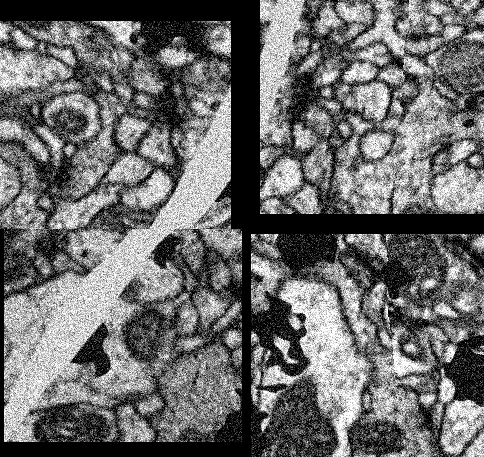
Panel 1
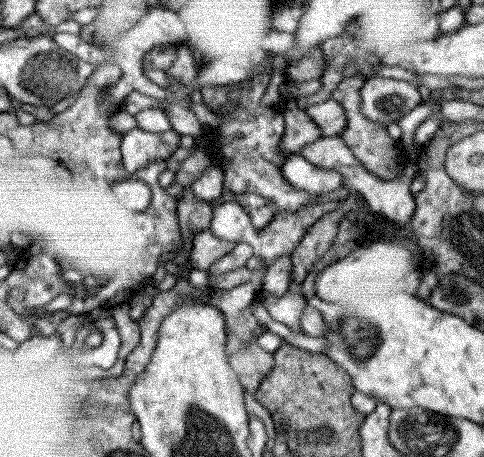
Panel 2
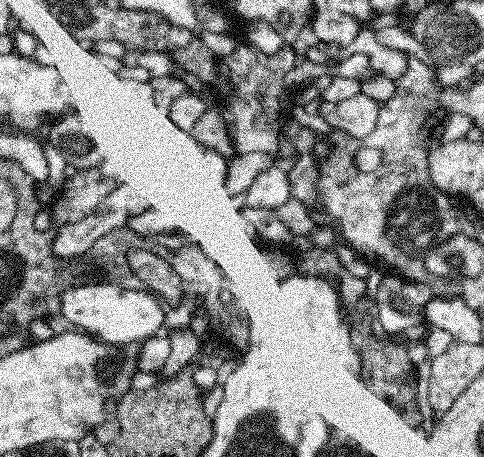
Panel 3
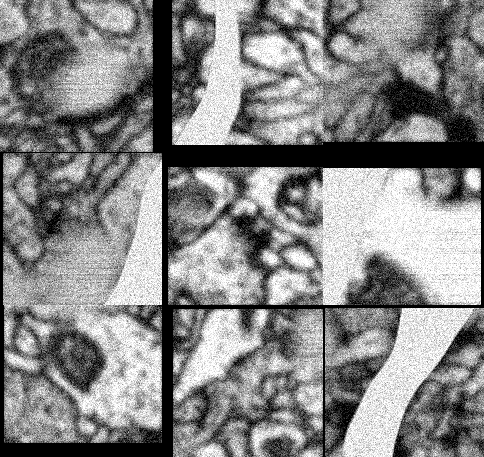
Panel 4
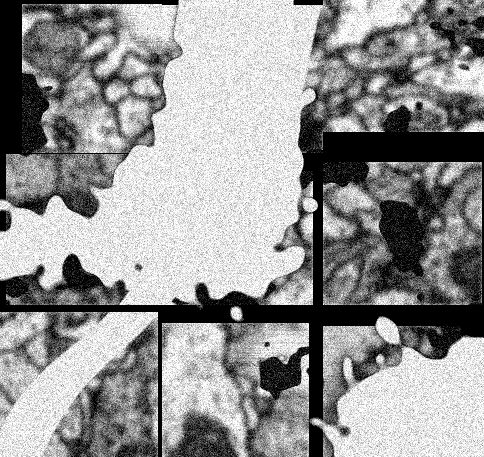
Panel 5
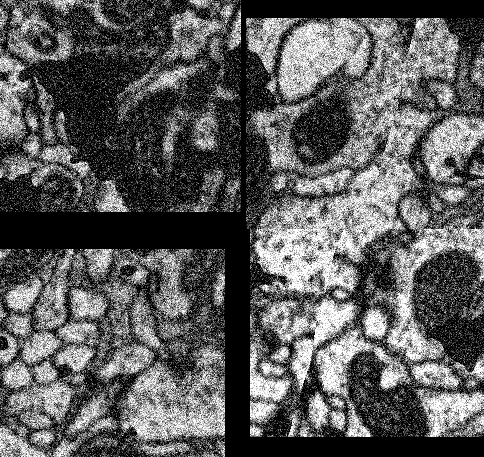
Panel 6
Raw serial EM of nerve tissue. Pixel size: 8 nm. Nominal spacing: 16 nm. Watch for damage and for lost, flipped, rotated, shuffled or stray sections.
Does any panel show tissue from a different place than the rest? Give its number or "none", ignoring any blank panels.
6

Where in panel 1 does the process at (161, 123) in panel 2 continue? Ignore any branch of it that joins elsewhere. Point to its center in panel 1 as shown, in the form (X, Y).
(361, 72)

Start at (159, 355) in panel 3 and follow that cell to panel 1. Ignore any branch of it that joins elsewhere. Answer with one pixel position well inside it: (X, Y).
(187, 321)

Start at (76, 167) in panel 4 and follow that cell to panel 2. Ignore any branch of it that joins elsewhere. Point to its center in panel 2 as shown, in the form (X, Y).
(103, 356)

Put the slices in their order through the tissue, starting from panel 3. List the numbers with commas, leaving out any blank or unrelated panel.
3, 5, 1, 2, 4

